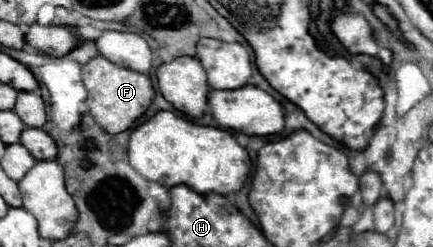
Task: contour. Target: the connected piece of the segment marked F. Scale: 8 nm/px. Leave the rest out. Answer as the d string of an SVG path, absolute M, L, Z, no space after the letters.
M93 57L89 63L83 65L83 83L87 87L87 109L93 115L95 123L103 127L107 133L121 133L127 131L137 117L149 107L155 91L151 79L145 73L119 67L105 57Z

